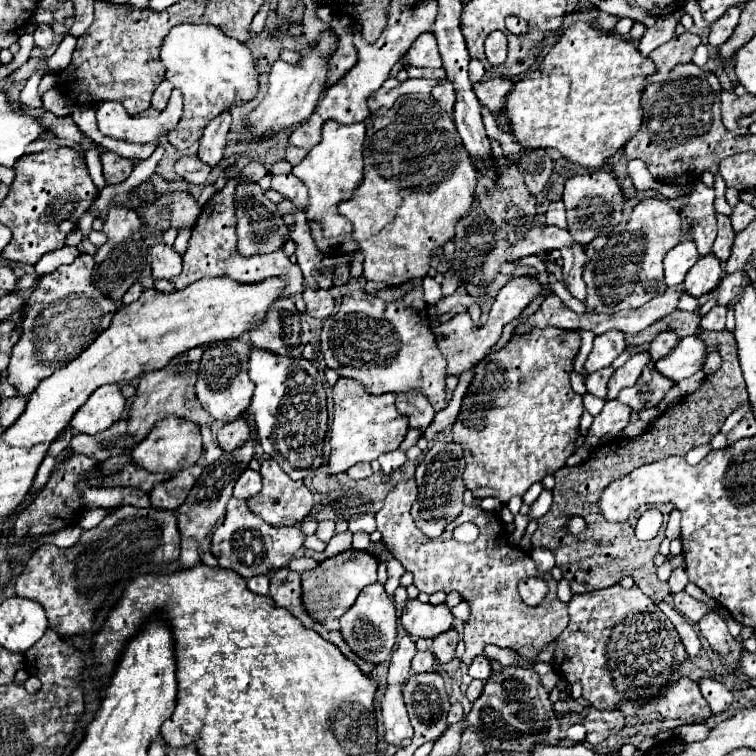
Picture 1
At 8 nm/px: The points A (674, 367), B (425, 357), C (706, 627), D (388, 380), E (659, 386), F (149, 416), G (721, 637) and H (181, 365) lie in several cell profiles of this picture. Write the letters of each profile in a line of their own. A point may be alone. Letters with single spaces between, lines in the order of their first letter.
A
B D
C G
E
F H

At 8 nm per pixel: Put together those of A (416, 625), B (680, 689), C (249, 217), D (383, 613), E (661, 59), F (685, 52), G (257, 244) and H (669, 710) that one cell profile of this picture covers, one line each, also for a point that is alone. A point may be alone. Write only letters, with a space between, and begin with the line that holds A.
A
B H
C G
D
E F

